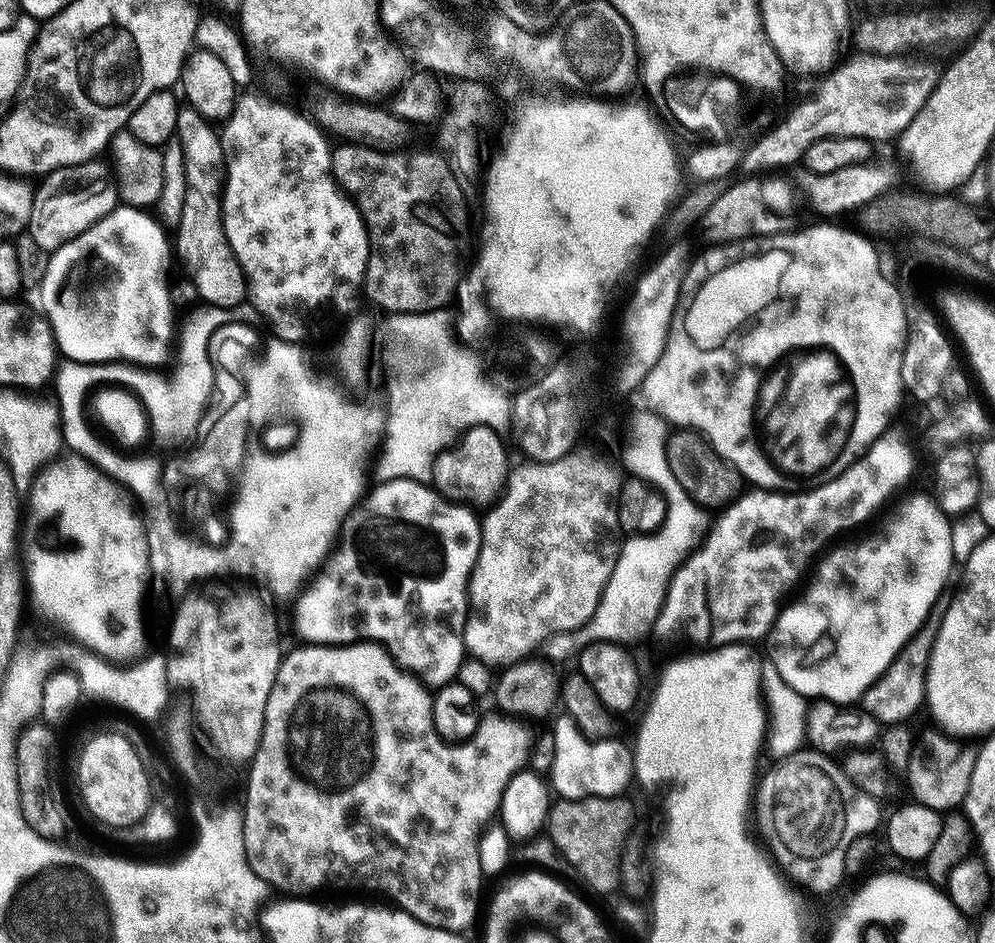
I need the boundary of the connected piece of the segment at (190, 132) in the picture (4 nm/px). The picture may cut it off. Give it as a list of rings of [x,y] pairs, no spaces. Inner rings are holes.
[[[184,106],[178,114],[174,138],[182,146],[186,162],[186,202],[182,206],[182,218],[174,229],[175,255],[179,263],[180,260],[184,263],[205,305],[216,310],[239,309],[239,304],[245,303],[248,282],[238,258],[234,258],[230,250],[224,229],[224,211],[220,205],[224,194],[224,151],[219,131],[213,121],[198,114],[198,110]]]

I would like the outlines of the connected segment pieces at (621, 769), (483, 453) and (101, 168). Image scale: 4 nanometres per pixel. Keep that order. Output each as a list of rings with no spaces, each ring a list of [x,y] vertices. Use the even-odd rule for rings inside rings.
[[[560,714],[556,725],[551,725],[550,731],[554,738],[550,784],[557,797],[565,800],[585,800],[587,796],[618,796],[625,791],[624,787],[628,783],[633,783],[634,769],[627,743],[619,744],[616,738],[589,740],[566,714]]]
[[[486,425],[469,428],[455,443],[438,453],[433,464],[431,487],[447,500],[467,504],[476,510],[491,505],[503,493],[510,471],[508,452],[500,438],[499,431]]]
[[[103,159],[88,160],[85,164],[75,164],[49,172],[39,181],[40,189],[32,193],[32,209],[26,225],[27,235],[42,246],[49,254],[54,254],[66,246],[66,242],[78,240],[90,226],[99,224],[118,207],[118,184],[111,167],[103,164]]]

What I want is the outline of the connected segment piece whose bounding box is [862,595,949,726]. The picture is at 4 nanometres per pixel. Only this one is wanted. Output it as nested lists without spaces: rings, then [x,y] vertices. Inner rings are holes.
[[[947,595],[938,597],[926,618],[926,622],[912,636],[902,651],[893,658],[892,665],[865,690],[862,697],[863,711],[869,712],[882,726],[903,725],[904,720],[910,719],[919,708],[925,707],[928,695],[928,663],[940,623],[948,609],[948,601]]]

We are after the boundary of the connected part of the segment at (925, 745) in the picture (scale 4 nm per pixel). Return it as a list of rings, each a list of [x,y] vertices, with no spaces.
[[[943,730],[935,731],[921,735],[916,741],[916,749],[912,751],[911,799],[917,804],[933,808],[935,812],[947,814],[951,808],[959,809],[963,805],[966,790],[970,790],[970,774],[974,774],[977,749]]]

